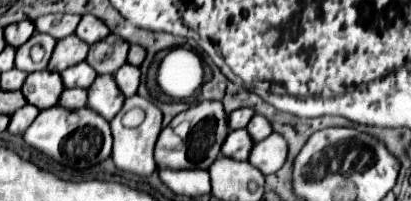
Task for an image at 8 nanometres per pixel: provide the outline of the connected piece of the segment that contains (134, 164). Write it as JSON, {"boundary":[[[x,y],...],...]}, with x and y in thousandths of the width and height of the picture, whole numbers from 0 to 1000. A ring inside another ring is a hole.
{"boundary":[[[324,473],[324,483],[304,493],[304,522],[299,522],[294,562],[270,602],[270,652],[275,652],[275,801],[280,801],[280,821],[294,851],[314,851],[314,861],[328,861],[328,871],[367,871],[382,841],[377,791],[372,791],[372,731],[377,731],[377,701],[382,701],[387,652],[392,652],[392,602],[397,602],[397,572],[392,572],[387,532],[377,532],[367,502],[348,493],[343,473]],[[324,532],[353,542],[358,582],[353,582],[353,602],[338,632],[309,642],[309,632],[299,632],[294,582],[299,582],[304,552],[314,552]]]}

